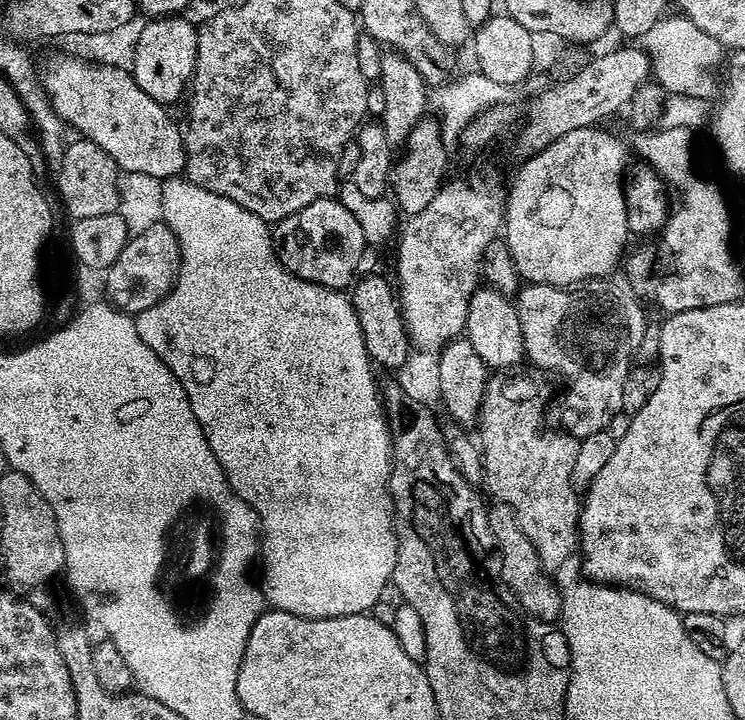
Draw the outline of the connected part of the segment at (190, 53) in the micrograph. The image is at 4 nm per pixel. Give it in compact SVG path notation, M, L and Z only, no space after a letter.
M179 15L149 19L144 25L142 34L138 37L137 45L134 46L132 61L130 63L130 71L138 82L138 86L142 86L142 90L146 90L146 94L150 94L150 98L154 98L159 104L165 106L172 106L172 103L174 103L183 92L185 95L186 89L191 85L196 70L198 28L197 25L194 26L190 21L184 19L188 18Z

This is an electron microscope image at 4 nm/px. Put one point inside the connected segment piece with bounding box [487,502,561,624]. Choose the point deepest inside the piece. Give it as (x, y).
(532, 587)

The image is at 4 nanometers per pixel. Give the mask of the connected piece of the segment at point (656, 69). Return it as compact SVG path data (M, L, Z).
M682 14L665 15L654 22L646 34L640 36L638 46L647 53L653 81L660 85L665 93L700 97L709 101L714 88L712 79L703 76L706 68L721 64L726 49L716 38L703 35L700 38L698 26Z

